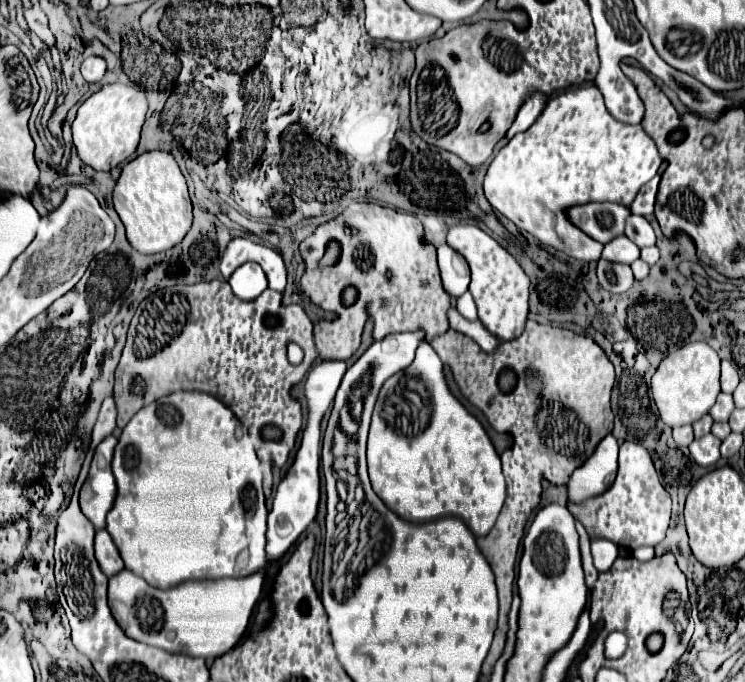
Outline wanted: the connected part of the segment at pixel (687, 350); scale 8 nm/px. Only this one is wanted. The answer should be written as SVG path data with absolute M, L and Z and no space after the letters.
M687 343L667 353L651 377L651 391L665 425L679 427L701 419L705 413L709 413L721 391L717 351L713 351L713 347L707 343Z

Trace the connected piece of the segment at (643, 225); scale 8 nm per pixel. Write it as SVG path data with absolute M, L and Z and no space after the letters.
M631 215L625 227L625 235L629 239L633 239L639 247L649 247L655 245L655 233L653 227L649 225L649 221L641 215Z

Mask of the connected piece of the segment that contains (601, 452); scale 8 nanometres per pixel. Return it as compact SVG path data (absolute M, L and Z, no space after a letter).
M611 433L605 435L585 465L573 471L567 483L569 503L581 505L583 501L605 493L613 485L617 475L617 447L617 439Z

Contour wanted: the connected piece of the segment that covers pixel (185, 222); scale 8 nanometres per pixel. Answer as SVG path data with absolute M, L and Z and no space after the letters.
M145 151L121 169L113 191L113 207L125 225L127 241L139 253L161 253L177 245L191 227L191 199L185 177L167 151Z

